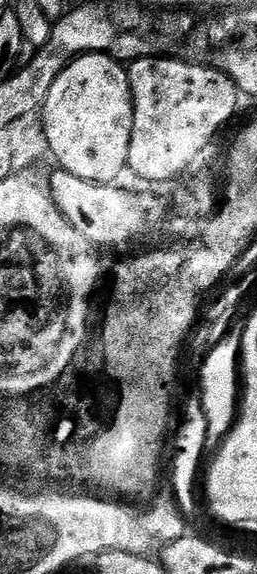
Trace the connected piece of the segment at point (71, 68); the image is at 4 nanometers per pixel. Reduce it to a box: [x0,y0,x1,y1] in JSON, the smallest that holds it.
[40,55,134,183]

